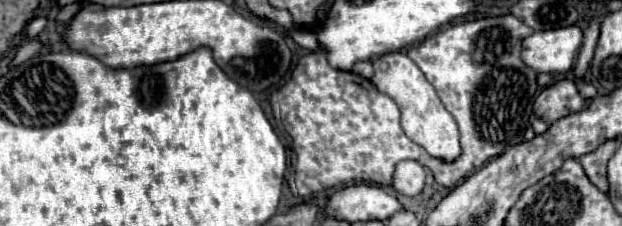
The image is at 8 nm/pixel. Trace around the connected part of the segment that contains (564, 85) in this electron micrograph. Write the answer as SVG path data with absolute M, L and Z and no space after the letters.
M562 79L548 85L534 101L536 117L544 119L546 123L554 123L560 117L570 113L582 111L586 105L584 97L580 95L576 83L572 79Z

